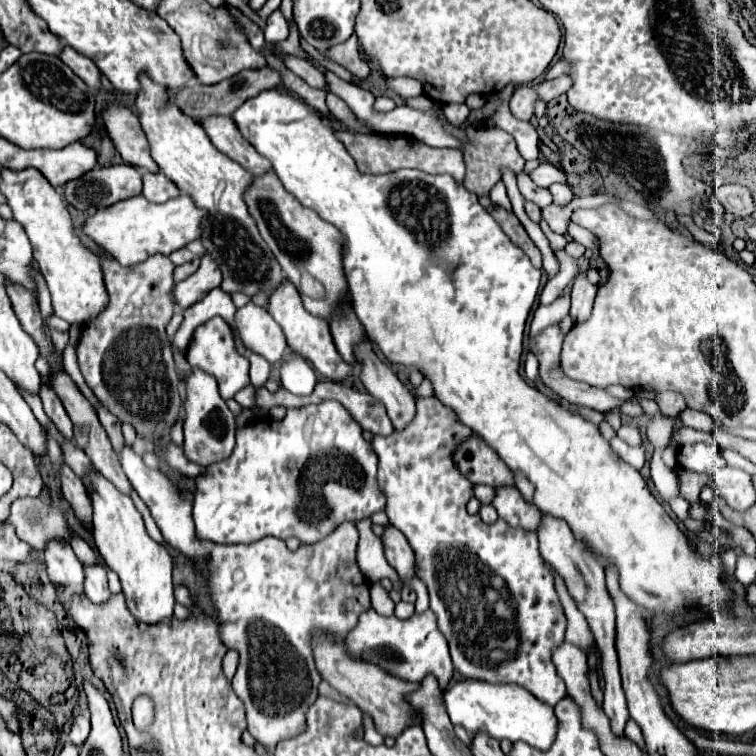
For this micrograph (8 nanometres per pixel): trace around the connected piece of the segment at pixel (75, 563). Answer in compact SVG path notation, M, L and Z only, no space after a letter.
M52 539L46 545L44 555L46 555L46 569L50 579L54 583L66 585L64 595L68 597L74 593L82 593L82 581L84 581L82 563L74 555L72 547L64 539Z

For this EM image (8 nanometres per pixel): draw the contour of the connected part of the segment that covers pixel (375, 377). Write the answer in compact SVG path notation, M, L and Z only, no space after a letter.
M368 337L356 345L354 359L360 363L360 381L366 391L388 409L388 417L394 429L404 429L416 415L416 401L412 391L404 387L394 371L376 357Z

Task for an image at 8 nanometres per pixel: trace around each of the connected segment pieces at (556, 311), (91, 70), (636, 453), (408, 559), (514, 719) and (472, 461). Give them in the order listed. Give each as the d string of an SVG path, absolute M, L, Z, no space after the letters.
M568 293L560 295L552 305L538 305L538 309L534 311L532 323L530 323L530 335L540 333L548 325L556 325L560 319L564 319L568 315L568 309L570 309Z
M66 45L66 49L64 49L64 53L60 55L60 59L62 59L88 87L92 87L92 89L100 89L100 87L102 87L102 83L100 83L100 69L94 65L92 59L80 55L78 51L74 51L74 49L68 47L68 45Z
M614 437L612 441L610 441L610 445L612 445L612 449L628 463L628 465L632 465L634 469L642 469L642 465L644 465L644 449L642 447L630 447L630 445L626 445L622 439L618 439L618 437Z
M386 525L382 535L386 561L398 571L400 577L414 577L414 551L404 539L404 535L394 527Z
M464 679L444 693L444 705L452 723L462 725L470 735L484 729L498 741L524 741L540 751L548 751L556 741L558 719L554 715L554 709L546 703L540 703L532 693L516 685L492 685L484 681Z
M472 435L468 441L464 441L464 445L458 447L454 459L464 477L474 485L480 483L494 489L514 485L514 473L478 435Z

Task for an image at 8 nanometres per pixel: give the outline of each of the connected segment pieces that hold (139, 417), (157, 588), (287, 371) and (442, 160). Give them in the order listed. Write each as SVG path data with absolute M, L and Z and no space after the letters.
M152 255L146 261L130 267L120 267L120 263L116 263L114 259L104 259L102 271L110 303L94 321L82 325L82 339L76 347L80 371L100 403L108 411L112 411L122 423L132 425L136 429L136 435L146 441L152 441L156 437L168 437L172 425L180 419L182 409L182 375L176 369L172 347L166 337L166 325L174 315L174 305L170 297L170 291L174 287L174 263L164 255Z
M90 471L82 477L84 487L94 505L94 541L108 569L116 571L122 583L128 611L142 623L162 623L174 615L174 585L172 585L172 559L168 551L150 539L146 533L142 515L134 507L132 499L120 493L98 471Z
M286 349L282 359L284 359L280 367L282 387L294 395L310 395L316 385L314 369L292 349Z
M336 131L336 137L344 143L346 151L350 153L350 157L356 161L358 169L362 173L368 175L382 175L382 173L392 173L398 169L420 169L424 173L448 173L452 175L458 183L462 183L464 179L464 161L462 161L462 153L458 149L434 149L428 147L424 143L420 143L414 137L406 137L406 135L356 135L354 131Z

